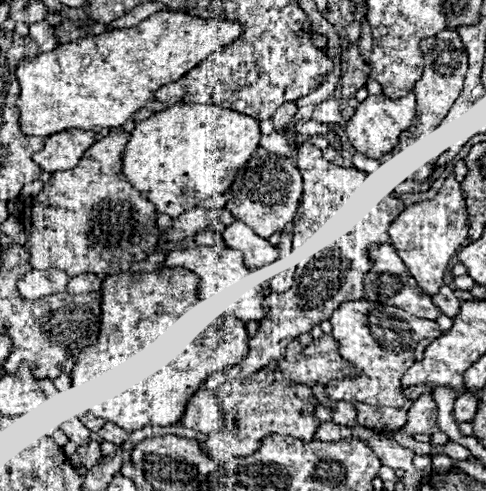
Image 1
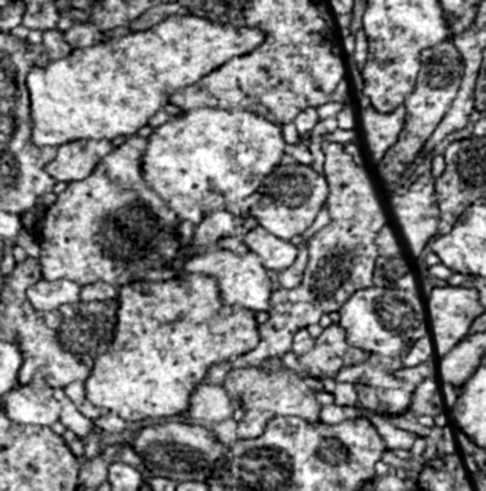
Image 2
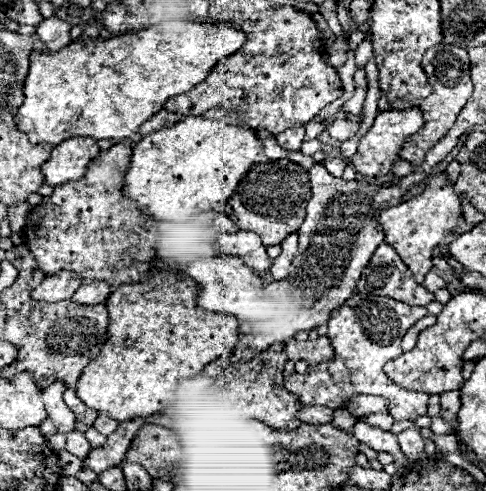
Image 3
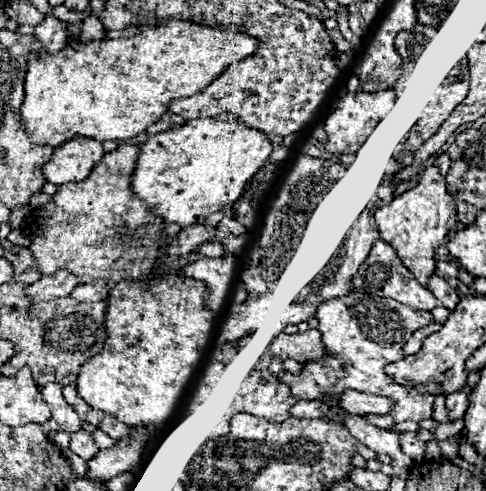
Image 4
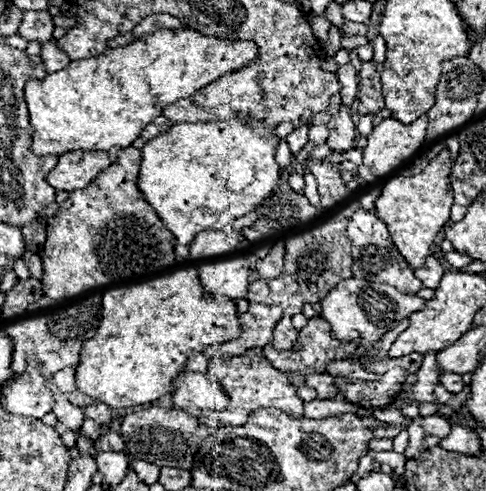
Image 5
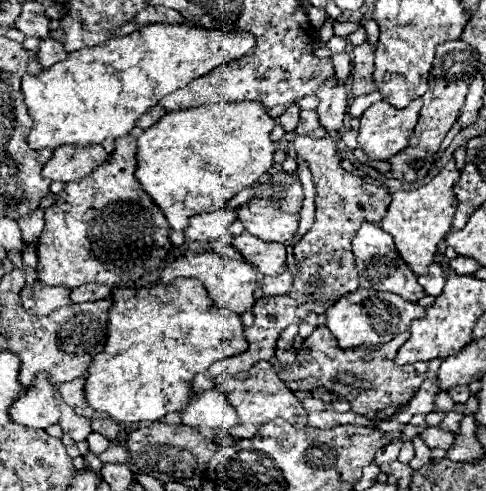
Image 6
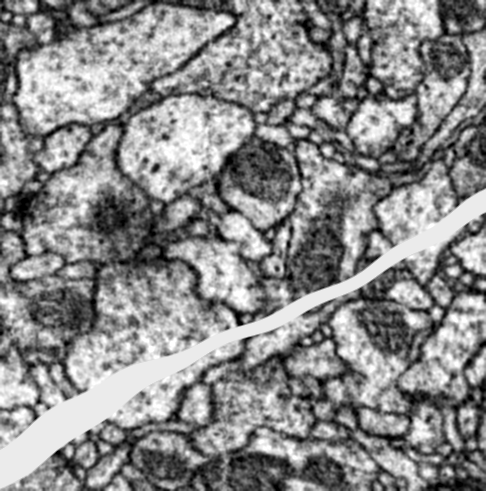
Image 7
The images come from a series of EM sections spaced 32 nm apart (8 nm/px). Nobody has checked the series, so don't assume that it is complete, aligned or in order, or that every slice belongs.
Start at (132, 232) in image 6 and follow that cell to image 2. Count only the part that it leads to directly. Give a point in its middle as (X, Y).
(109, 229)

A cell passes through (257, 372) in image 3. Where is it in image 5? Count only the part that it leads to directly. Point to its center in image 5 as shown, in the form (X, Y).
(250, 382)

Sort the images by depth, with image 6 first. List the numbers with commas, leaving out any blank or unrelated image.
6, 5, 2, 1, 7, 4, 3

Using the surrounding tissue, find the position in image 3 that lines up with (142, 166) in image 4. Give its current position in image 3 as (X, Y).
(135, 164)

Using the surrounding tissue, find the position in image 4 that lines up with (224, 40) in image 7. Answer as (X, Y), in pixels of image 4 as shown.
(246, 64)

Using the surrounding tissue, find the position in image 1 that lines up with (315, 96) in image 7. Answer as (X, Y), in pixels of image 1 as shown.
(317, 102)

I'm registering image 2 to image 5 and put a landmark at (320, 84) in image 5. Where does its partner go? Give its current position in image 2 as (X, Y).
(327, 66)

